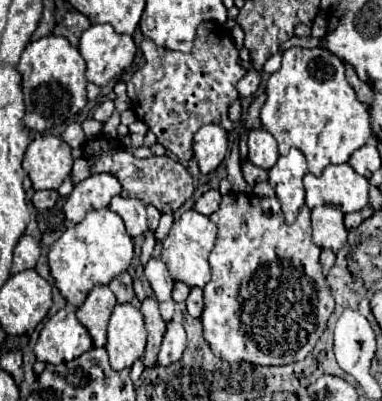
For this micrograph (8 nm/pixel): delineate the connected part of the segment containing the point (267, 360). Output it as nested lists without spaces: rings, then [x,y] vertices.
[[[227,194],[217,212],[209,218],[219,228],[215,248],[209,254],[211,280],[203,288],[205,308],[201,314],[203,336],[209,348],[229,364],[251,362],[259,366],[283,366],[303,360],[315,348],[327,320],[335,308],[327,280],[321,272],[321,248],[311,240],[309,208],[301,208],[293,224],[285,224],[277,198],[259,198],[255,194]]]

